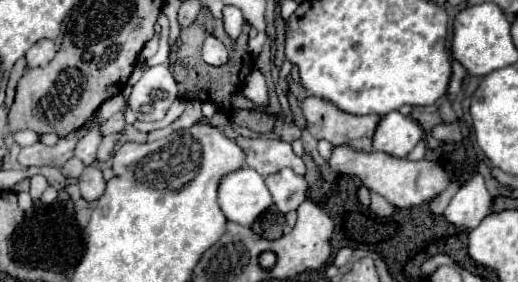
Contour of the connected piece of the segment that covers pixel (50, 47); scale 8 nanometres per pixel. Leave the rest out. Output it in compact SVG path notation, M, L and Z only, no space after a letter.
M39 40L39 42L35 42L35 44L27 50L27 54L25 54L27 66L29 66L29 68L45 66L45 64L49 64L49 62L53 60L55 52L57 52L57 48L55 48L53 40Z

